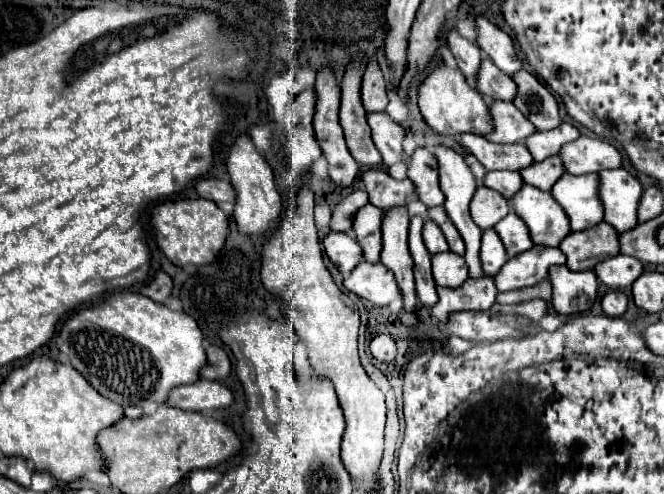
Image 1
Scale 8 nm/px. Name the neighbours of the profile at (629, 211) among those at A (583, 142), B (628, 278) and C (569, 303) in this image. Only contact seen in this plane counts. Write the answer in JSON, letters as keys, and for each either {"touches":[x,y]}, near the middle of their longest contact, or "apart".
{"A":{"touches":[609,169]},"B":"apart","C":"apart"}

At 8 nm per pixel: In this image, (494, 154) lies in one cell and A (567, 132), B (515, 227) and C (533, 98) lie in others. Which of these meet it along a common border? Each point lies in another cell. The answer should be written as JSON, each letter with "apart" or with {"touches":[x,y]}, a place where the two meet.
{"A":{"touches":[528,150]},"B":"apart","C":"apart"}

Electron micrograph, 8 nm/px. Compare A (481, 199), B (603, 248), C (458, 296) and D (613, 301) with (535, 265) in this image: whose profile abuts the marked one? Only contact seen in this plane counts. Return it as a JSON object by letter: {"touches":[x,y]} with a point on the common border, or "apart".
{"A":"apart","B":{"touches":[563,254]},"C":{"touches":[495,284]},"D":"apart"}

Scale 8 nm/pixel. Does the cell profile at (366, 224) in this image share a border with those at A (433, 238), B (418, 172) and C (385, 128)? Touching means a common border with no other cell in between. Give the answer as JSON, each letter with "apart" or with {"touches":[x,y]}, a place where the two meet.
{"A":"apart","B":"apart","C":"apart"}

